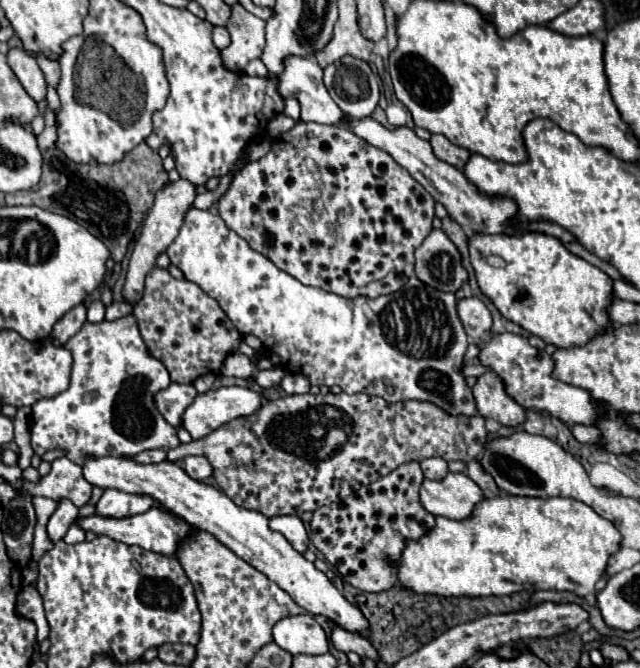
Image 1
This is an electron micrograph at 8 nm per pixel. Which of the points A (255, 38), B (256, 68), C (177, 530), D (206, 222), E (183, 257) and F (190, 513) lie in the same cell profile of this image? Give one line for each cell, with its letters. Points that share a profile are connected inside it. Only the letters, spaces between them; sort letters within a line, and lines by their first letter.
A
B
C
D E
F

